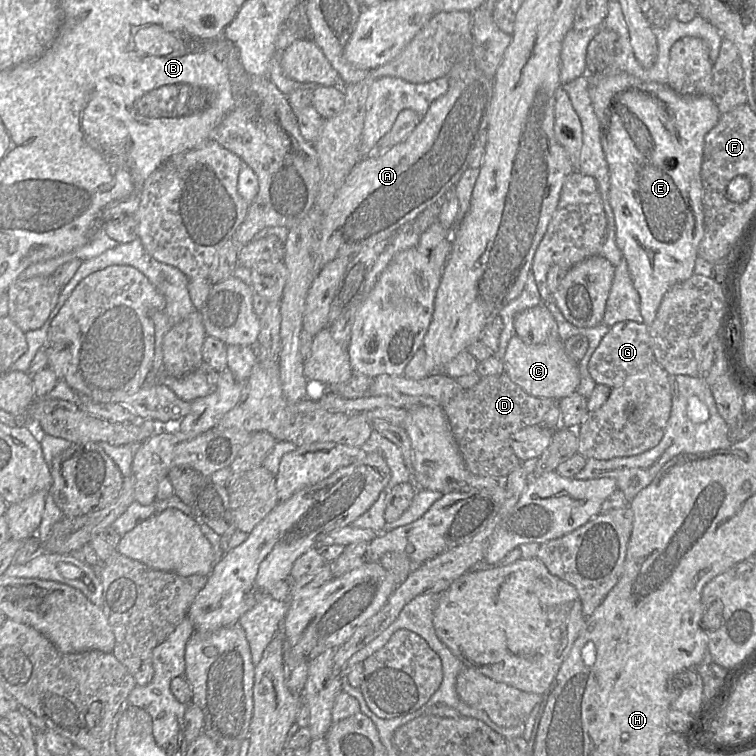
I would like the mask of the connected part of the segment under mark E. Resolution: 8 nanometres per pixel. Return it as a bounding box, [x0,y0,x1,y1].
[589,72,721,327]

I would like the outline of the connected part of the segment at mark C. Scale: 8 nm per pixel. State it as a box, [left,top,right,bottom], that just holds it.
[503,334,579,401]

